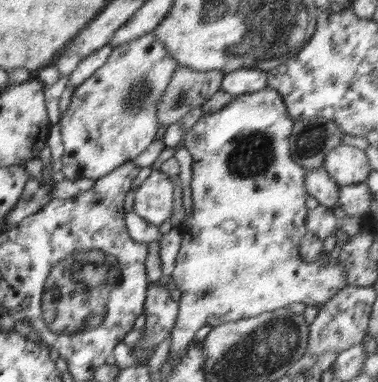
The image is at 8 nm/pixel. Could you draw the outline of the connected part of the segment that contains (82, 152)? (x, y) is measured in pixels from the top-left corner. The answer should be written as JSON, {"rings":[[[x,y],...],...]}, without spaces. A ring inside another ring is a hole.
{"rings":[[[153,32],[114,47],[105,65],[74,89],[71,105],[58,122],[61,126],[63,146],[65,146],[63,159],[61,159],[65,179],[96,181],[121,165],[135,160],[140,153],[147,150],[155,140],[155,134],[159,128],[156,115],[159,98],[165,92],[171,78],[175,76],[175,70],[180,66],[180,63],[170,56],[167,48],[156,40]]]}

